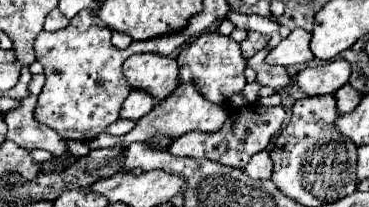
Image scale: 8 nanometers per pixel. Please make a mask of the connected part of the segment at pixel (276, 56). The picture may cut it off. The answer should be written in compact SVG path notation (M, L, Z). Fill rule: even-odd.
M294 29L286 39L282 39L266 57L270 65L298 65L298 63L308 63L314 59L310 51L310 33L304 29Z

